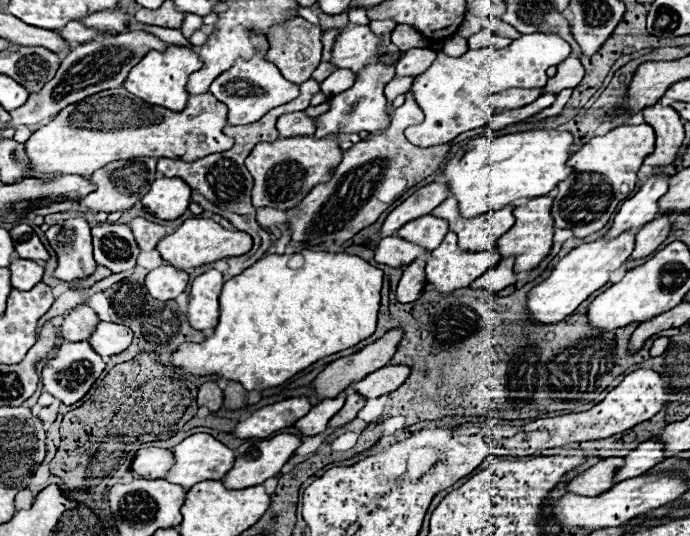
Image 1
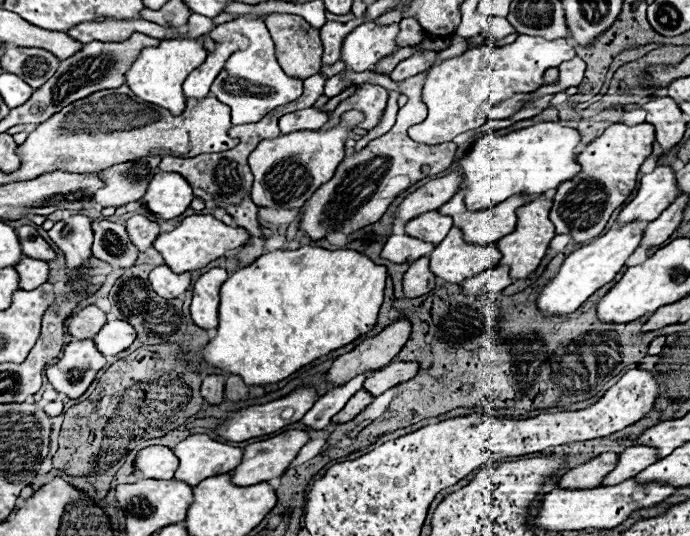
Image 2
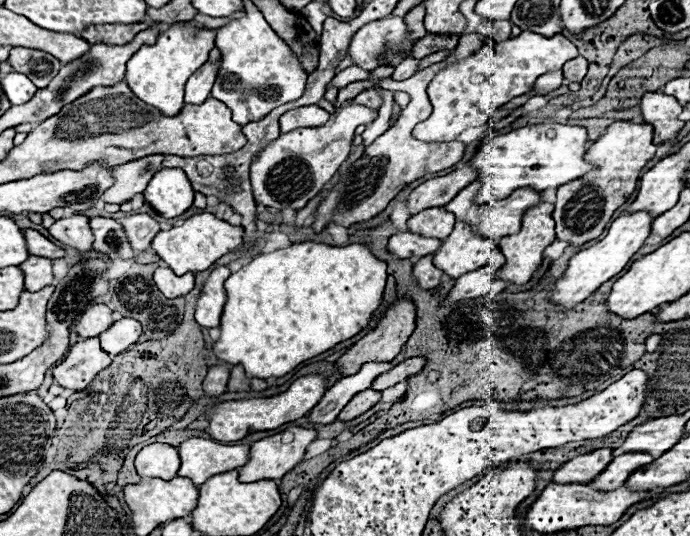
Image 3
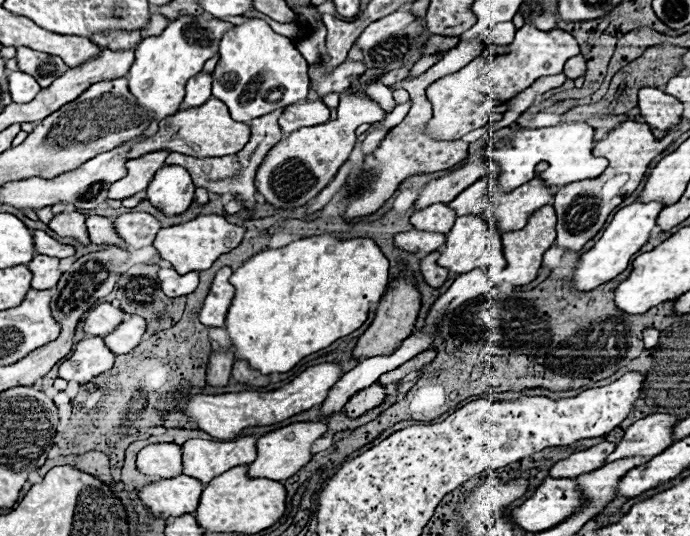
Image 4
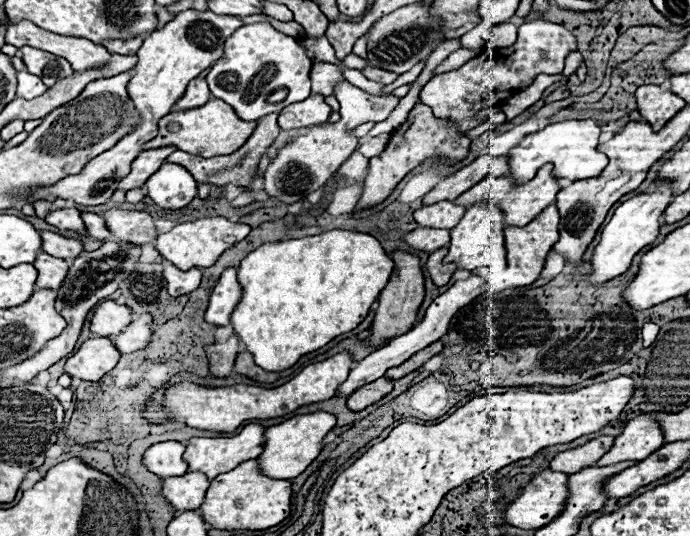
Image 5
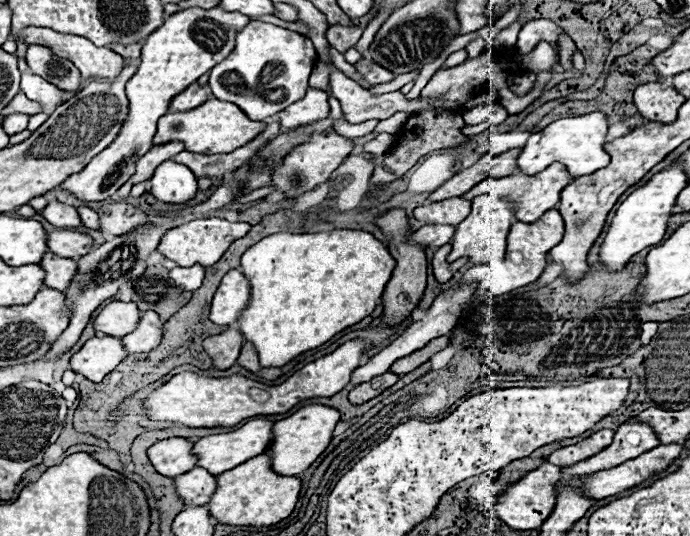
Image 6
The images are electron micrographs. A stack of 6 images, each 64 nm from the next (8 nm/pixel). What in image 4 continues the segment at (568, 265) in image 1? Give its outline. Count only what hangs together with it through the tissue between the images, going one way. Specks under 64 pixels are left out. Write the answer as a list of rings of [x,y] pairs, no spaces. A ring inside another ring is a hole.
[[[632,202],[624,208],[620,208],[612,222],[606,226],[606,230],[602,232],[602,238],[594,244],[594,248],[590,248],[586,254],[580,256],[578,260],[578,268],[574,272],[574,288],[576,290],[588,290],[588,288],[596,288],[612,278],[616,278],[618,274],[622,274],[628,264],[630,258],[648,242],[652,230],[656,228],[656,218],[662,210],[662,202]]]

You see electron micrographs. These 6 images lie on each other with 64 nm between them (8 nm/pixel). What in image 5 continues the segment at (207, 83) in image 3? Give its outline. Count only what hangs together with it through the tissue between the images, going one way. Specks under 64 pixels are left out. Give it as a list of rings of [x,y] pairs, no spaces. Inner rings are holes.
[[[196,78],[188,84],[184,96],[176,102],[176,110],[188,110],[188,108],[198,108],[210,100],[210,90],[206,80]]]

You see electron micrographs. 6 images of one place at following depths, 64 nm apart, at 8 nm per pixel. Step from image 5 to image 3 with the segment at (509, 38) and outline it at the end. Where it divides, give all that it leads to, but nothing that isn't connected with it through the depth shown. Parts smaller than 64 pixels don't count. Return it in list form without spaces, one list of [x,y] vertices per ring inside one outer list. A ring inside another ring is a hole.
[[[498,20],[492,22],[492,32],[488,34],[488,38],[492,38],[495,43],[505,41],[510,38],[512,31],[512,23],[508,20]]]

